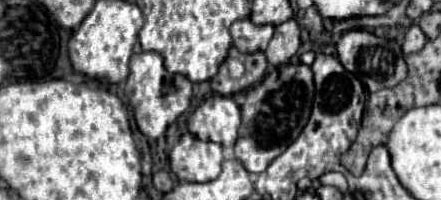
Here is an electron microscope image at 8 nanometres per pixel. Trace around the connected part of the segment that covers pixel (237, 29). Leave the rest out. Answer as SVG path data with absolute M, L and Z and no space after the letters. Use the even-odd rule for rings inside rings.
M249 18L237 20L231 24L231 36L233 36L233 46L239 52L253 54L253 52L263 52L273 38L273 26L257 26Z

